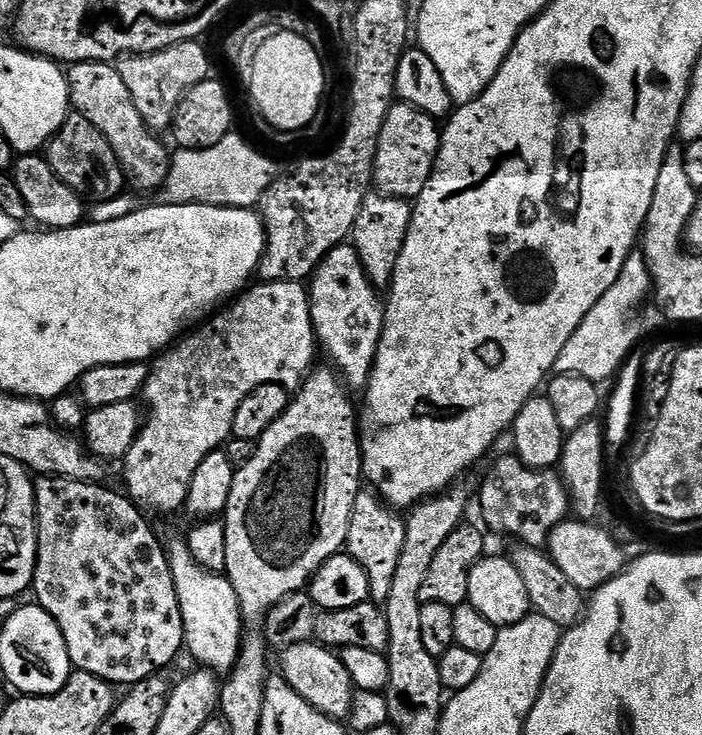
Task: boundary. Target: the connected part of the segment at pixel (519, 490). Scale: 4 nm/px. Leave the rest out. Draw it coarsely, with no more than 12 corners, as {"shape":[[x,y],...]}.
{"shape":[[508,454],[480,484],[494,531],[543,549],[569,519],[555,471]]}

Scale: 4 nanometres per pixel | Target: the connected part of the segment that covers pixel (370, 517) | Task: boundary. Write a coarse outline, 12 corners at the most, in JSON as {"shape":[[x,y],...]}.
{"shape":[[372,490],[354,498],[347,555],[371,603],[390,598],[405,521]]}

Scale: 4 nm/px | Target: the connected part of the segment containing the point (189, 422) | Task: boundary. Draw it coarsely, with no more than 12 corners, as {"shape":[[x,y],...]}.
{"shape":[[260,282],[151,361],[122,461],[145,513],[187,505],[258,386],[318,356],[308,288]]}

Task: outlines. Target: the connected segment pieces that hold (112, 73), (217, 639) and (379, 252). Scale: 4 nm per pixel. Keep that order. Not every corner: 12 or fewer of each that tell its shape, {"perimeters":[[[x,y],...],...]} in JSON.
{"perimeters":[[[71,65],[71,107],[114,150],[137,193],[159,193],[172,156],[119,67]],[[167,541],[186,652],[201,669],[236,667],[246,625],[227,575]],[[372,190],[350,243],[366,278],[388,290],[413,205]]]}

